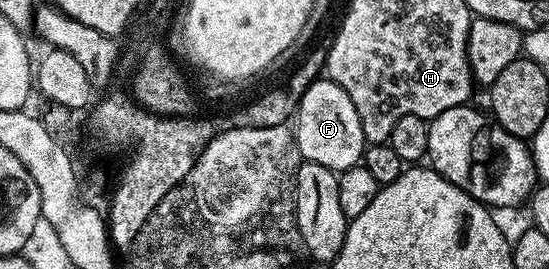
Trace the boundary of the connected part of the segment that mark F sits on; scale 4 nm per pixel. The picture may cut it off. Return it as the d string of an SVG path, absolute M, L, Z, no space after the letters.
M317 79L309 90L305 90L293 120L293 131L300 157L308 164L325 166L338 174L356 167L363 159L365 141L361 118L357 118L357 106L353 106L349 94L345 94L345 90L332 80Z

